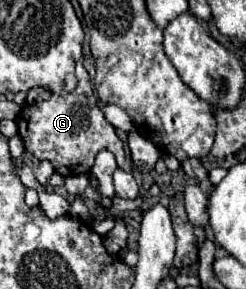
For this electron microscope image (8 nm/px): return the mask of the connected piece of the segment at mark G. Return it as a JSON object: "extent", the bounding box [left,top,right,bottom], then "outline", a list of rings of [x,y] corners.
{"extent":[23,63,129,177],"outline":[[[77,63],[77,79],[79,85],[73,93],[67,93],[63,97],[51,95],[47,101],[33,103],[23,111],[23,121],[27,125],[27,133],[23,133],[25,149],[33,153],[37,159],[51,161],[55,171],[61,173],[63,177],[87,173],[95,161],[95,155],[101,149],[109,149],[117,157],[119,167],[129,171],[123,141],[115,133],[115,127],[105,119],[103,111],[97,107],[89,73],[81,63]]]}

